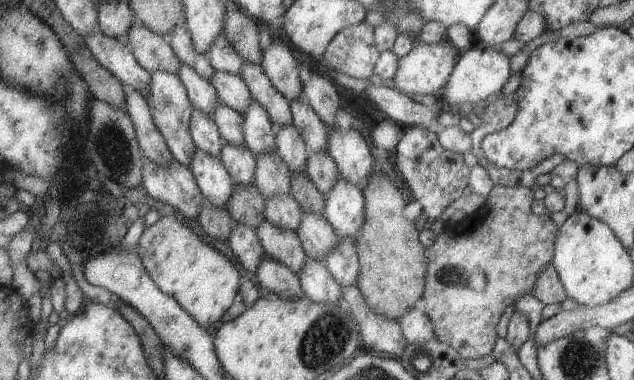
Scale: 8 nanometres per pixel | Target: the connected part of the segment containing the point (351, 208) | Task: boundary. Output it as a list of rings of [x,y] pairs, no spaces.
[[[340,176],[323,199],[324,218],[334,233],[338,238],[348,237],[354,241],[364,223],[364,197],[361,191]]]

